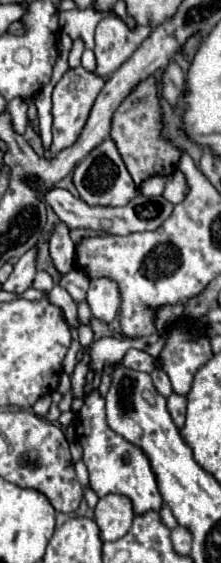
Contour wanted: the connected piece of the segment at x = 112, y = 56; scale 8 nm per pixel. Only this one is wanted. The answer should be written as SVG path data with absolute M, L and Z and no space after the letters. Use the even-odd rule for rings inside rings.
M105 16L95 30L93 52L97 58L97 74L103 78L111 76L135 52L135 48L139 48L151 30L151 26L129 30L119 16Z

